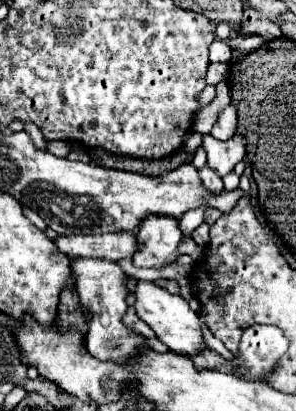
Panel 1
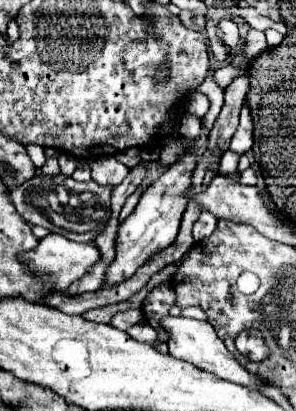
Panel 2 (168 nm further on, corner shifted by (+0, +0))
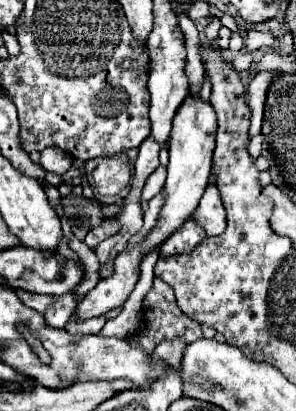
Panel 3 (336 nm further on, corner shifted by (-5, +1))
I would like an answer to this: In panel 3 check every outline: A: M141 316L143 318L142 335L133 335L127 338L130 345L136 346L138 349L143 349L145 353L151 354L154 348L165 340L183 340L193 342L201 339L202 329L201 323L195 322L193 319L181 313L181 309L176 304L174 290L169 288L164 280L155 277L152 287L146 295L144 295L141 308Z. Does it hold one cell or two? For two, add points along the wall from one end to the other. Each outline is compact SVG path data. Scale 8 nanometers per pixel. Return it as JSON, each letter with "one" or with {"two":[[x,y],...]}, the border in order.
{"A":"one"}

